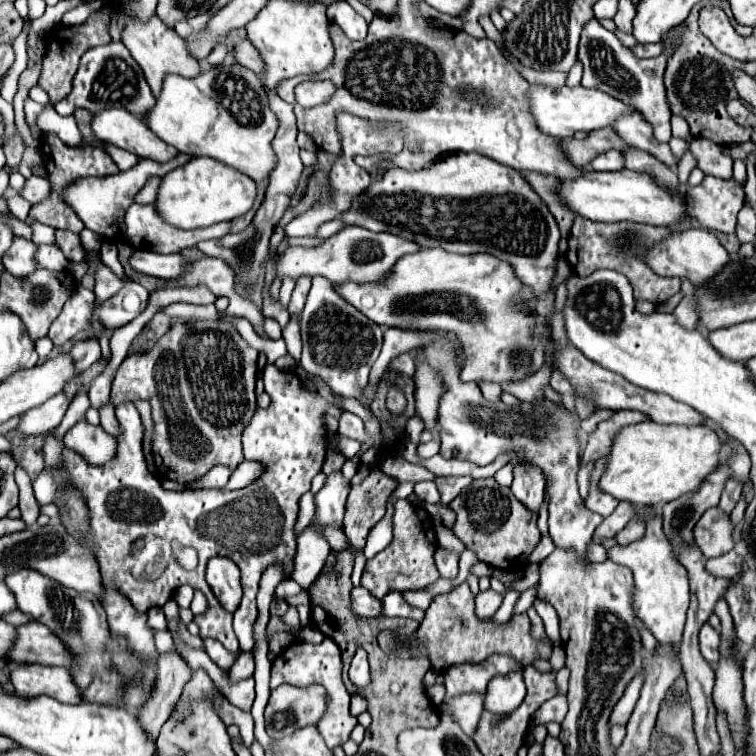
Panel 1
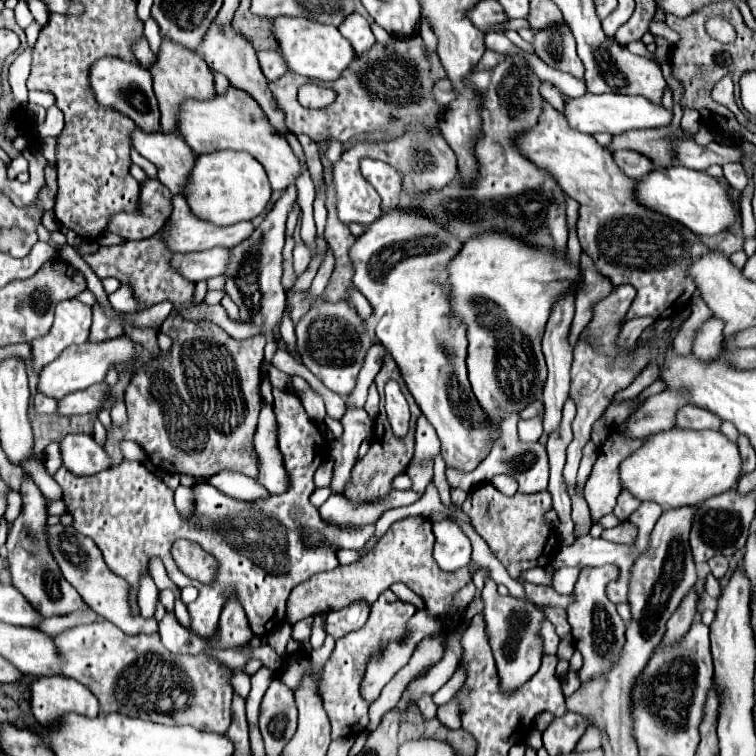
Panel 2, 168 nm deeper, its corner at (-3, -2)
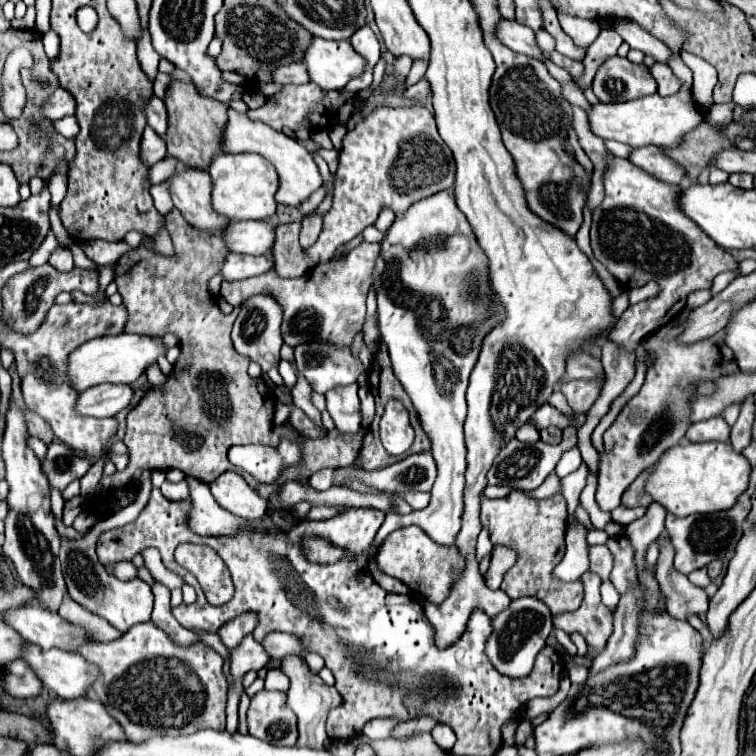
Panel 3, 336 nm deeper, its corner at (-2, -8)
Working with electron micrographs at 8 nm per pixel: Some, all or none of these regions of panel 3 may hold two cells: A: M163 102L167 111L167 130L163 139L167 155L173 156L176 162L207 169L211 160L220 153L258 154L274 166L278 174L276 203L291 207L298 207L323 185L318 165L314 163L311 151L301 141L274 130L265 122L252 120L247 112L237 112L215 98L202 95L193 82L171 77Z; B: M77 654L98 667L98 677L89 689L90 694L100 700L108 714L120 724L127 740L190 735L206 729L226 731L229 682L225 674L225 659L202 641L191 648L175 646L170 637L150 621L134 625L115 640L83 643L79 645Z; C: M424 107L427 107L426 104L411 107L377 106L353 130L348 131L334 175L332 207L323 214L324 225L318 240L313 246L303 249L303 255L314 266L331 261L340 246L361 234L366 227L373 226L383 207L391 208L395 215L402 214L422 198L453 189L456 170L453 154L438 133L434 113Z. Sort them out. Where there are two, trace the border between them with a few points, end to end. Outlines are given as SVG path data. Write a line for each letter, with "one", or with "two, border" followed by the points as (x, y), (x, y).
A: two, border (229, 109), (225, 112), (226, 121), (222, 125), (219, 137), (221, 152)
B: one
C: one

